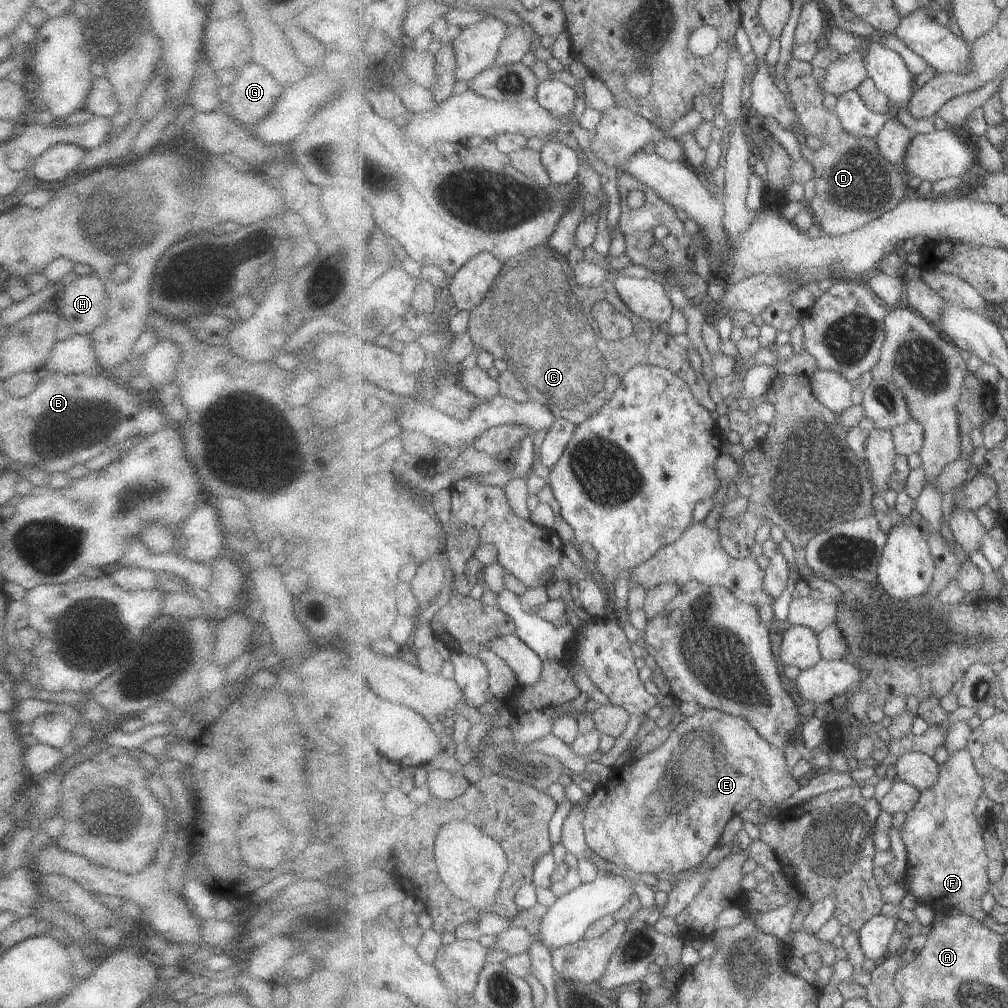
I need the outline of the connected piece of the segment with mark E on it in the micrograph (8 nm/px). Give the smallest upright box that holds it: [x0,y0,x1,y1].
[583,707,801,877]

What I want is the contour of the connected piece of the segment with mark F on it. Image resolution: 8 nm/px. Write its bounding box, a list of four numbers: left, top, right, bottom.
[902,750,989,923]

